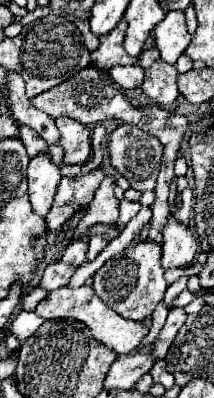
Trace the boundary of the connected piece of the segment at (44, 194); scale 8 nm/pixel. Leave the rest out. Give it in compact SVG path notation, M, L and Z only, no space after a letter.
M47 154L31 158L31 162L27 166L27 180L29 180L31 208L33 208L33 212L37 212L37 216L45 218L53 204L55 188L61 180L59 166L53 164Z

